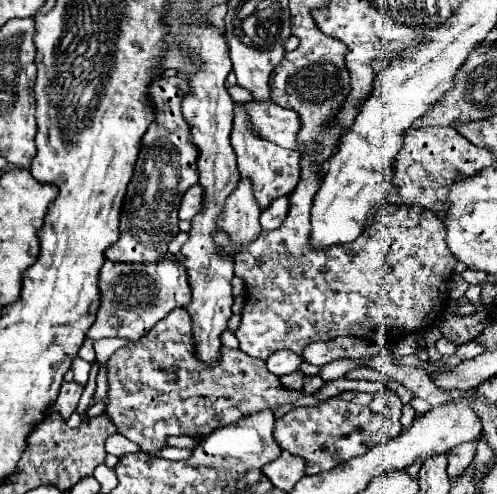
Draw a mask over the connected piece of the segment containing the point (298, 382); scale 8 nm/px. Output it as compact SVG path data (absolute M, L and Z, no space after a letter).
M296 371L294 375L290 373L290 375L282 377L280 381L282 381L282 385L286 385L286 387L290 387L290 389L302 389L302 387L304 387L304 379L306 379L306 375L304 375L302 371Z

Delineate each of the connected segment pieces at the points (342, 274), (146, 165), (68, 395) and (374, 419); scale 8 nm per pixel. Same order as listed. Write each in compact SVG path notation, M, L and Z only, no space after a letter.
M306 151L300 157L300 183L288 197L290 209L280 229L262 231L254 241L244 245L244 249L234 253L234 275L246 283L246 307L242 309L236 337L240 349L258 359L268 359L280 349L292 349L292 353L302 355L306 345L314 341L332 341L336 337L358 337L371 342L374 335L387 334L387 340L371 342L382 346L387 341L397 341L430 327L448 305L448 277L456 267L456 259L446 249L442 221L424 207L386 205L384 211L376 215L374 223L350 243L350 251L342 245L312 249L310 207L324 175L324 171L318 171L316 159L318 151Z
M176 76L162 77L150 87L156 125L150 125L142 137L142 149L120 215L120 239L106 249L110 261L162 261L168 255L168 243L178 235L180 197L198 183L196 157L200 151L192 145L188 121L182 113L182 101L189 91L188 81Z
M74 381L72 383L62 383L58 399L46 409L44 417L50 417L52 413L60 413L62 419L68 419L76 411L80 395L82 395L82 387L78 383L74 383Z
M390 389L386 393L346 391L312 407L296 407L284 417L276 419L274 439L282 449L308 461L306 475L318 475L338 467L352 457L364 455L378 443L398 437L402 431L400 415L402 401Z

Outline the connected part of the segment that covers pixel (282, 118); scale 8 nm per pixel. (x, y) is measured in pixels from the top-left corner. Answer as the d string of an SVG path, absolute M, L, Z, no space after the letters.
M252 101L252 103L246 103L246 109L254 125L254 131L260 137L286 149L298 149L300 117L294 109L278 107L272 101L266 101L266 103Z

